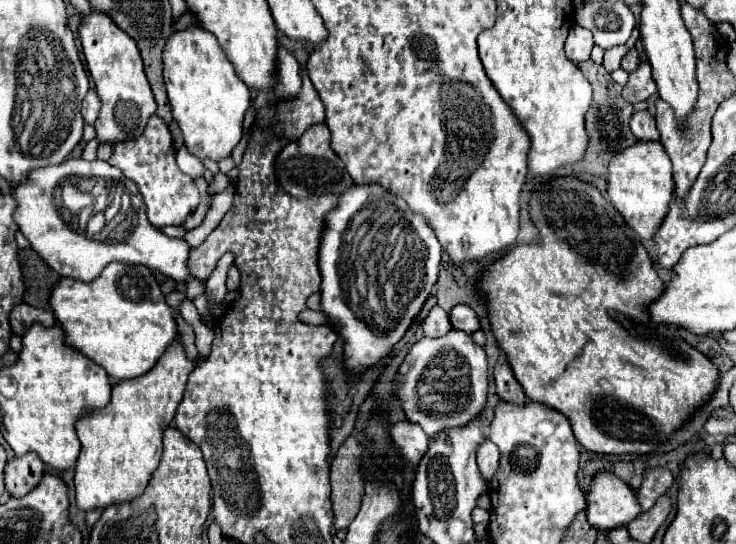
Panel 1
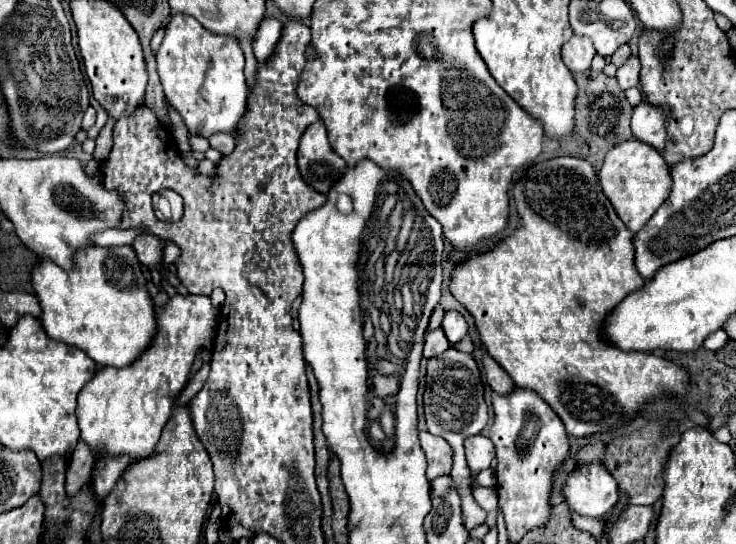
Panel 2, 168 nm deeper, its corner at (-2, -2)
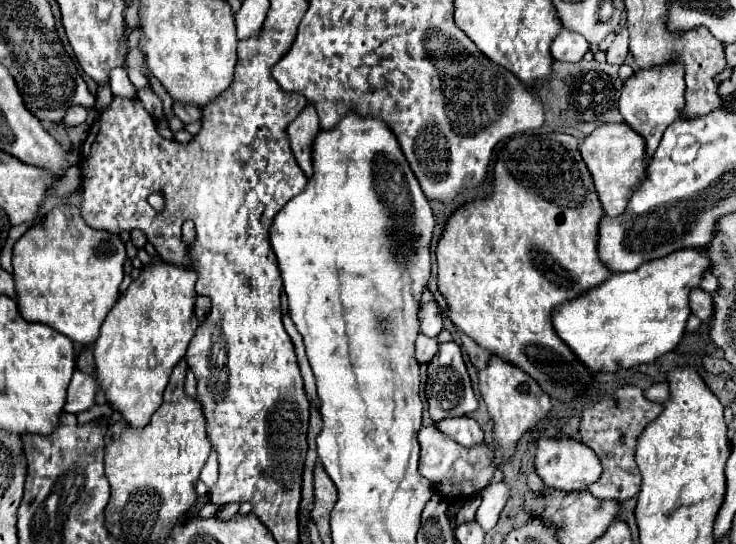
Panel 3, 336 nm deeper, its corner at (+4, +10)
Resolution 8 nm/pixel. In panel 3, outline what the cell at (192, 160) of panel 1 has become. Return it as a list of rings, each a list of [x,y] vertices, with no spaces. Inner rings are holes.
[[[139,48],[129,50],[127,62],[129,62],[129,80],[131,80],[131,84],[133,84],[137,90],[139,90],[139,88],[149,88],[149,82],[147,82],[147,78],[145,78],[147,66],[143,64],[143,56],[141,56]]]

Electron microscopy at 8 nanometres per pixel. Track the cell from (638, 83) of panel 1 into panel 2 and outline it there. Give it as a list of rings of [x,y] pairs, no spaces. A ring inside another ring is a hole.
[[[633,54],[619,70],[617,70],[617,82],[621,86],[621,90],[629,90],[639,86],[639,72],[641,72],[641,64],[637,54]]]

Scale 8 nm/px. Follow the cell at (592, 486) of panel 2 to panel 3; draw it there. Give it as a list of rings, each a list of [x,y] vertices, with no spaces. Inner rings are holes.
[[[539,438],[537,450],[535,450],[535,472],[547,486],[563,490],[563,492],[575,492],[575,490],[585,490],[587,484],[593,484],[599,478],[601,464],[599,464],[599,458],[595,456],[595,452],[579,440]]]

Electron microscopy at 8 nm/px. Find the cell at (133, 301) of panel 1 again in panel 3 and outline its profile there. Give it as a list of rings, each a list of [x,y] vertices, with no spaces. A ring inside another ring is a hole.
[[[61,204],[55,206],[43,222],[29,228],[13,244],[13,280],[17,292],[19,314],[27,322],[47,324],[73,342],[93,344],[99,336],[99,328],[105,320],[105,314],[119,300],[119,284],[123,280],[123,262],[125,262],[125,244],[119,236],[111,232],[99,232],[85,224],[77,206]]]

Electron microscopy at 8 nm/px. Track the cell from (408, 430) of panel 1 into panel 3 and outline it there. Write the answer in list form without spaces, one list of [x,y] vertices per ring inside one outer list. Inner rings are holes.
[[[433,424],[423,426],[419,430],[419,444],[421,444],[421,458],[419,458],[419,472],[429,478],[437,490],[437,494],[449,504],[463,504],[465,500],[477,496],[491,480],[495,472],[495,460],[489,444],[479,444],[473,448],[463,448],[461,444],[453,442],[451,438],[443,436]]]

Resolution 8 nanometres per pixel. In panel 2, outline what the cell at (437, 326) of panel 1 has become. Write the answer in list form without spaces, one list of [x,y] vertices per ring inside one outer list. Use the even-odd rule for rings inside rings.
[[[441,328],[429,332],[425,336],[425,346],[423,346],[423,356],[425,358],[433,358],[433,356],[439,356],[441,352],[445,352],[449,348],[449,340],[445,338],[445,332]]]

